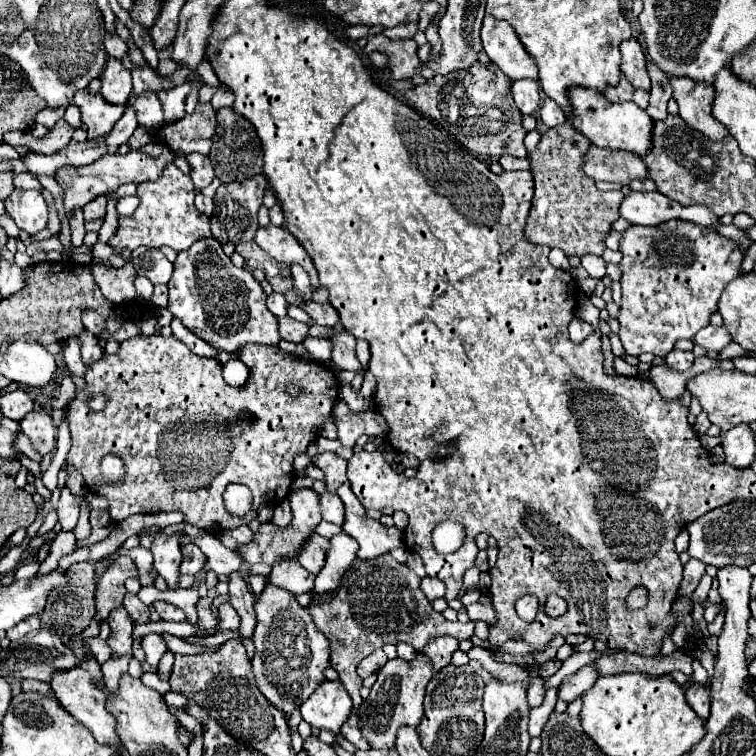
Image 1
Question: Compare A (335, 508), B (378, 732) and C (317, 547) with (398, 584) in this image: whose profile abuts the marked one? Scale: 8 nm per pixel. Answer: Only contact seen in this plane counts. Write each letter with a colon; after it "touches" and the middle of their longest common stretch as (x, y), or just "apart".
A: apart
B: touches (359, 725)
C: apart

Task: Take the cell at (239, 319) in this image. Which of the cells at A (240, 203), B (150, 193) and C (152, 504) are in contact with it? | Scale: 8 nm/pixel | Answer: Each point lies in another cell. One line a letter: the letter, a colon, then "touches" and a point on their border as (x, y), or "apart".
A: touches (218, 241)
B: touches (193, 243)
C: touches (255, 342)

